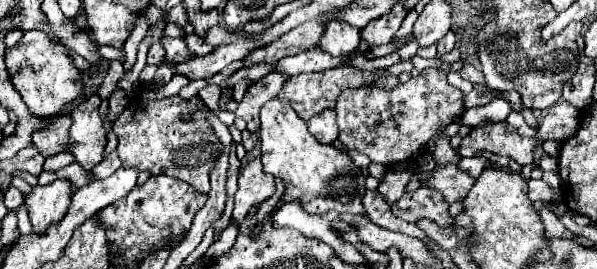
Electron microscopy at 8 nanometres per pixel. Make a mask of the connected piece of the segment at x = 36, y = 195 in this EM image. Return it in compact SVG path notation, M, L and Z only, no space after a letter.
M54 180L48 186L36 186L26 196L28 214L32 222L32 232L38 236L44 236L48 226L58 224L70 206L70 194L72 184L70 180Z

